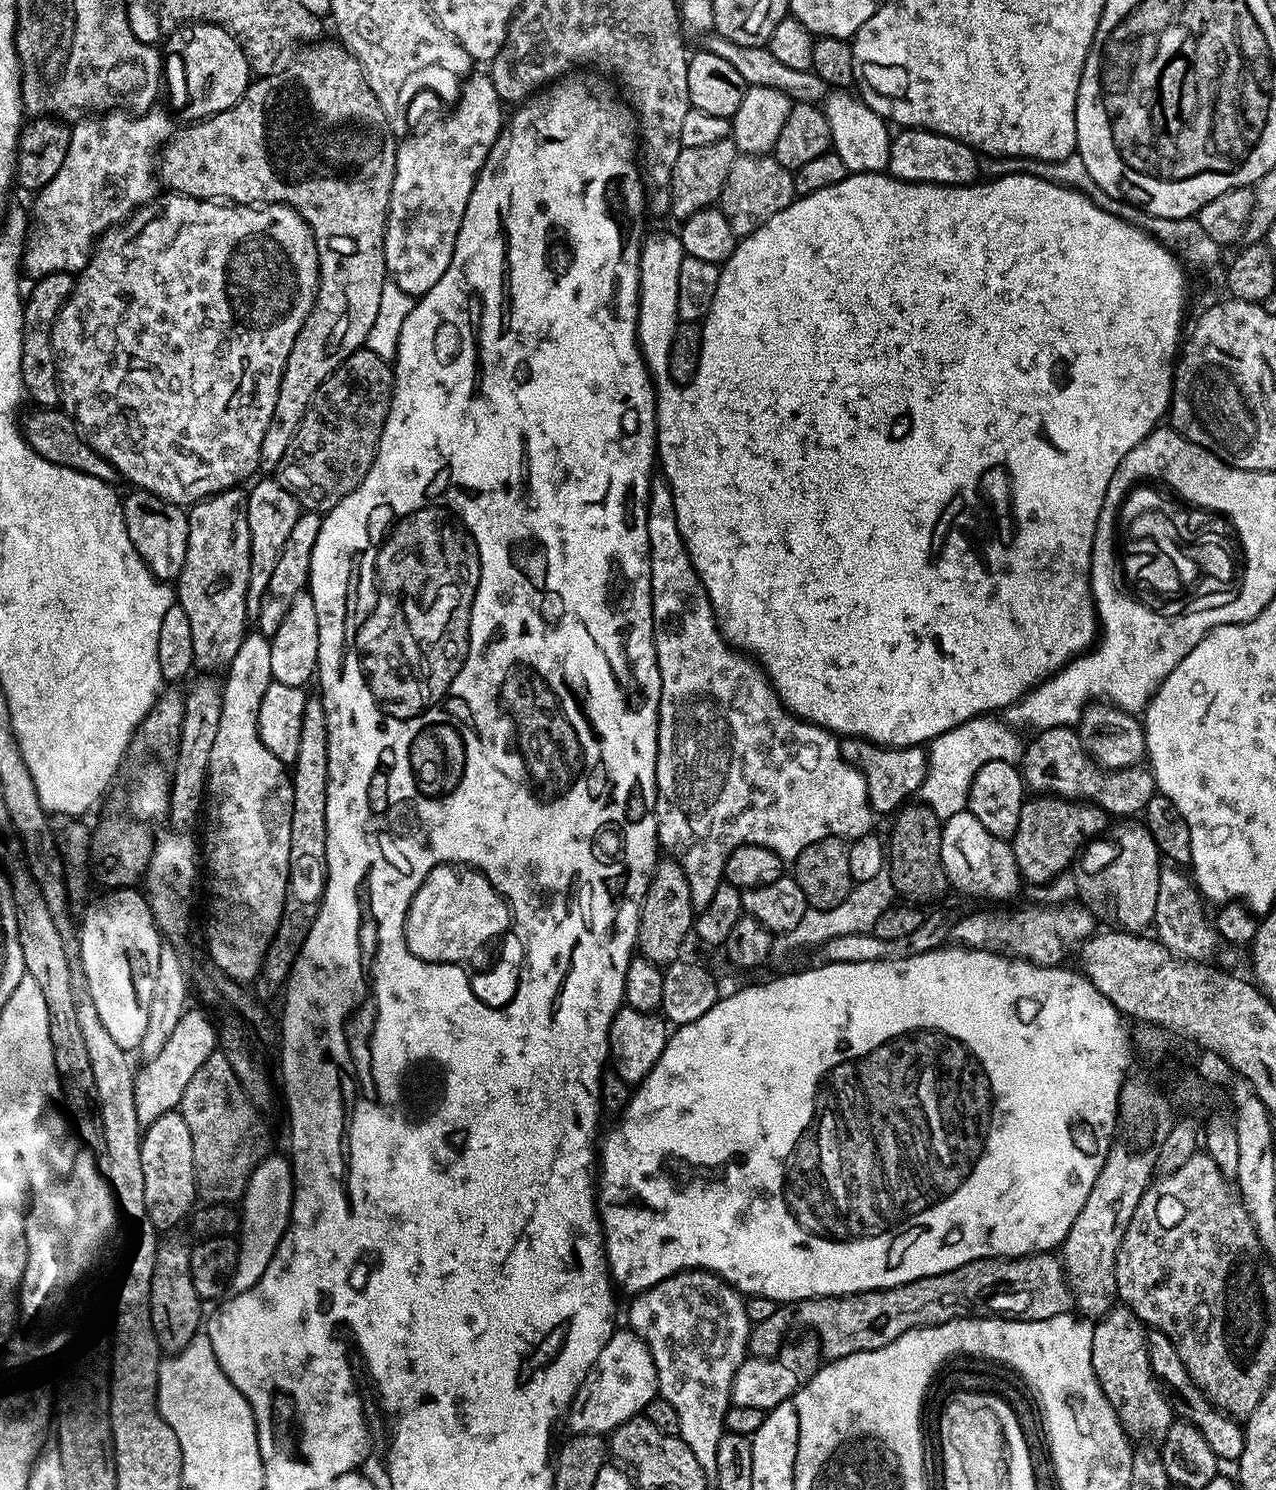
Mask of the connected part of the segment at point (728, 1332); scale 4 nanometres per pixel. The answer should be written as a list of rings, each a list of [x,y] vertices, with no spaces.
[[[693,1268],[691,1272],[674,1274],[645,1292],[635,1293],[631,1300],[627,1327],[643,1338],[654,1358],[659,1399],[670,1402],[670,1406],[678,1410],[679,1437],[690,1446],[694,1458],[698,1458],[698,1466],[702,1466],[704,1472],[715,1473],[718,1442],[726,1431],[724,1416],[731,1403],[732,1379],[738,1366],[750,1355],[748,1339],[753,1325],[746,1314],[745,1297],[715,1272]]]

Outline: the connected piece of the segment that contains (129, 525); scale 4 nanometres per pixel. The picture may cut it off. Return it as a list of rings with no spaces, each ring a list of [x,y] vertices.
[[[145,488],[132,490],[129,496],[123,497],[124,521],[126,522],[126,534],[130,534],[130,542],[134,542],[134,550],[142,558],[144,565],[150,569],[157,580],[172,582],[177,579],[186,562],[186,542],[188,541],[188,514],[181,505],[171,504],[169,500],[163,500],[158,494],[146,491]]]

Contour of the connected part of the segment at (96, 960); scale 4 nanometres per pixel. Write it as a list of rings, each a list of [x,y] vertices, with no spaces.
[[[139,887],[117,888],[105,891],[103,894],[105,896],[101,900],[94,901],[84,912],[84,921],[80,924],[80,960],[78,960],[78,966],[86,974],[90,998],[94,998],[94,1010],[98,1010],[98,1018],[102,1018],[102,1026],[106,1026],[110,1038],[114,1038],[114,1042],[118,1042],[118,1046],[122,1046],[125,1050],[136,1050],[139,1049],[142,1042],[142,1034],[146,1034],[146,1014],[150,1014],[150,997],[154,991],[154,978],[158,978],[158,958],[160,957],[162,933],[156,926],[155,918],[152,917],[148,897]]]

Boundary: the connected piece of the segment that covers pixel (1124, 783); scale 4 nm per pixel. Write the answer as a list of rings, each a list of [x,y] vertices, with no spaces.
[[[1075,727],[1042,728],[1033,736],[1036,737],[1027,741],[1022,757],[1024,783],[1031,791],[1033,788],[1033,793],[1097,804],[1112,818],[1139,817],[1150,798],[1157,795],[1156,779],[1151,767],[1138,763],[1115,770],[1101,768],[1088,756]]]

